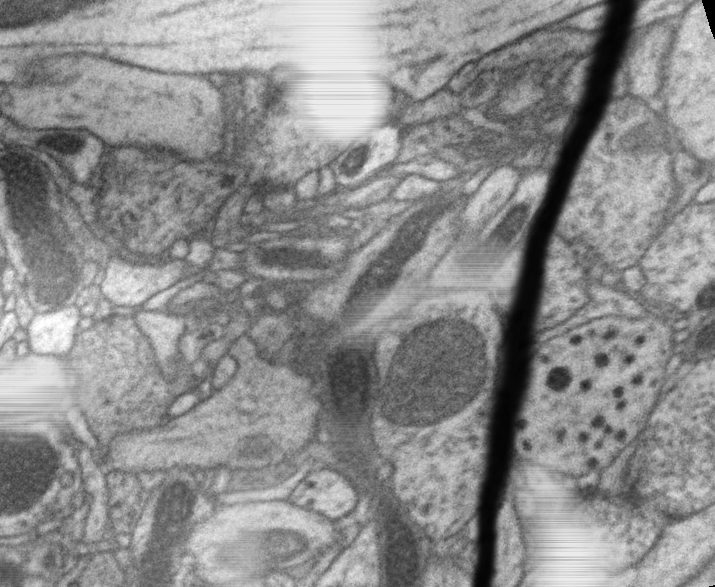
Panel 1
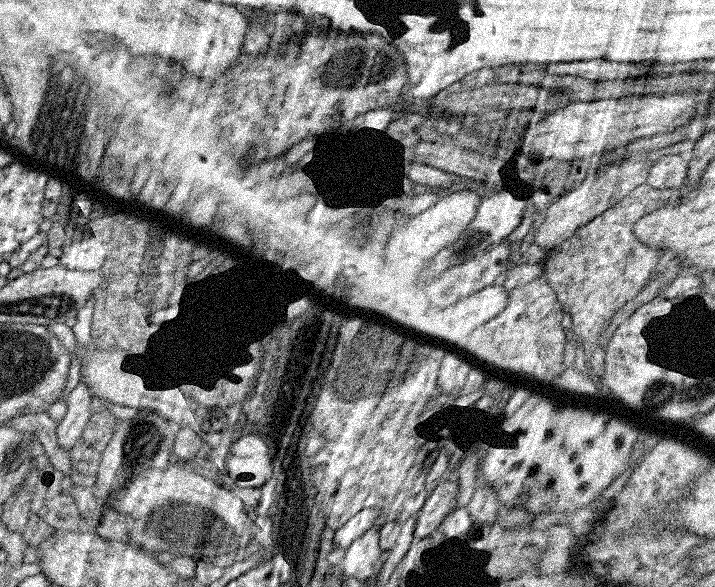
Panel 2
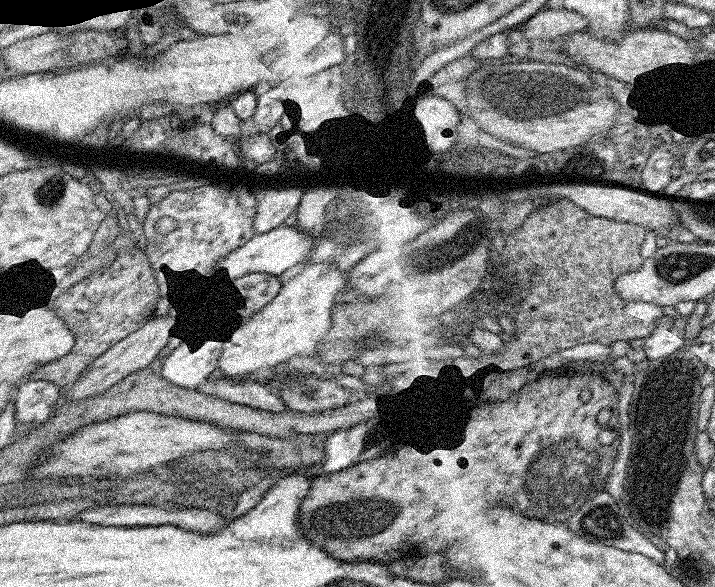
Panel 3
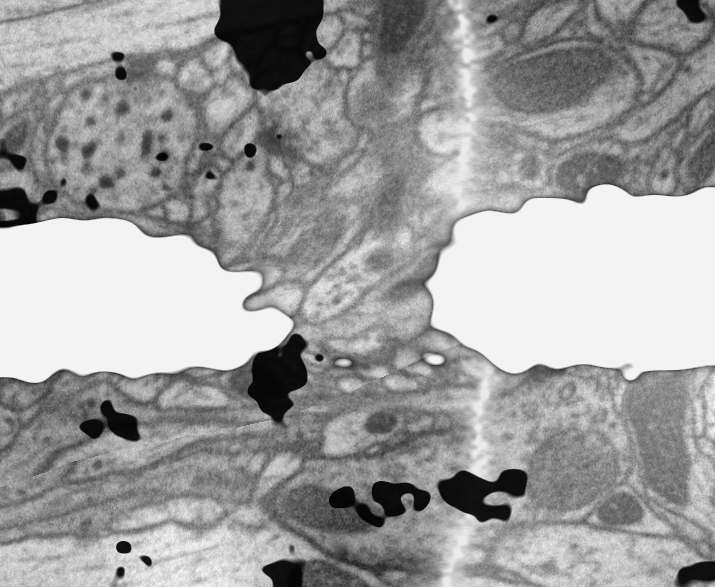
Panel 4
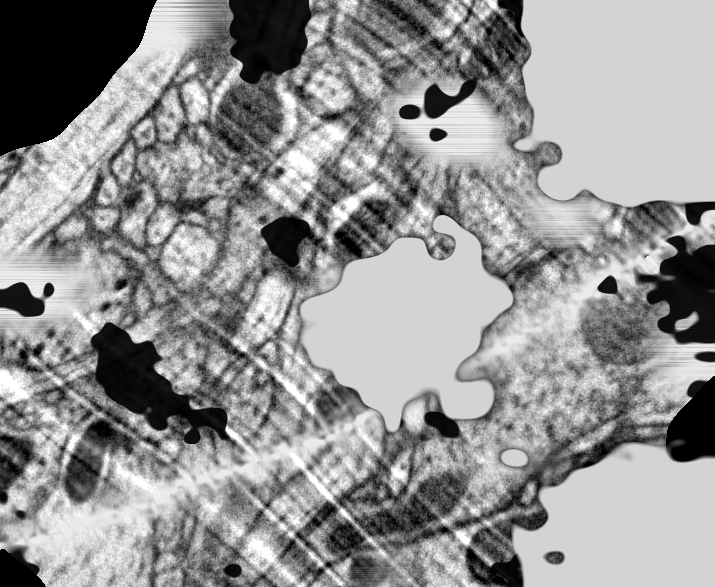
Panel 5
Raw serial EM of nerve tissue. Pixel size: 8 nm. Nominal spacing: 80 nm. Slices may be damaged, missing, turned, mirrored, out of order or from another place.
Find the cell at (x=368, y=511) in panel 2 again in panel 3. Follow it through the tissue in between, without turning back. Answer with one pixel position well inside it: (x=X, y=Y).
(x=329, y=53)

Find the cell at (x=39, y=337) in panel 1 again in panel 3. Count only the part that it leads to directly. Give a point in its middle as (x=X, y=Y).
(x=665, y=340)

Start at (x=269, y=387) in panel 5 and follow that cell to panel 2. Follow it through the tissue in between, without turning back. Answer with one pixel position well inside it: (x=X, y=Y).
(x=455, y=282)

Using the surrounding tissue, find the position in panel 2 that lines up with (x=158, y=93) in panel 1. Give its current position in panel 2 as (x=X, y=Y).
(x=194, y=21)

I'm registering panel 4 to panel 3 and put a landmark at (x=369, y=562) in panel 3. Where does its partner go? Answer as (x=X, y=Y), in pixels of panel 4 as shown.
(x=358, y=557)

